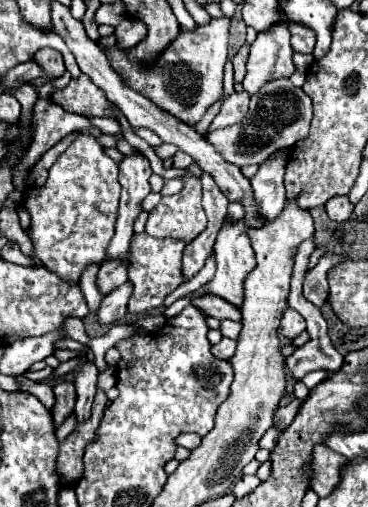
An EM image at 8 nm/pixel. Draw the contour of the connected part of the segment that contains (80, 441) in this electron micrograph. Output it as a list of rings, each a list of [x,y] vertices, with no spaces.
[[[98,388],[98,394],[96,394],[94,406],[92,406],[92,414],[90,414],[90,422],[82,422],[82,426],[76,426],[76,430],[60,444],[60,454],[58,454],[58,462],[56,462],[56,474],[68,486],[74,486],[82,478],[84,448],[90,442],[94,442],[94,438],[98,436],[96,432],[98,432],[104,408],[106,408],[106,396]]]

